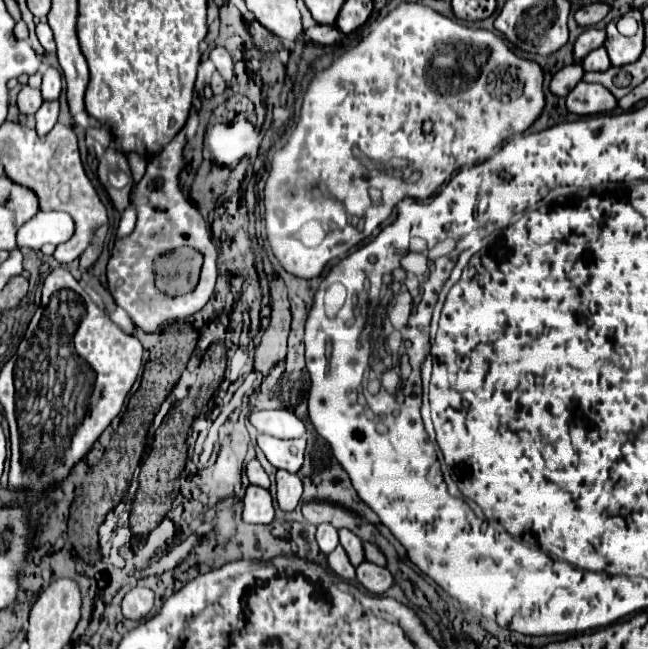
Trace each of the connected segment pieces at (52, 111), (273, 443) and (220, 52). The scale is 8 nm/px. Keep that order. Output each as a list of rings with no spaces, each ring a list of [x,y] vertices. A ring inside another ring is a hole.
[[[43,102],[43,106],[37,110],[35,120],[37,120],[37,134],[47,136],[59,116],[59,102]]]
[[[259,434],[257,444],[275,468],[283,468],[287,472],[297,472],[303,464],[303,454],[305,454],[305,446],[307,446],[305,438],[281,440],[281,438],[273,438],[267,434]]]
[[[217,46],[215,50],[211,50],[209,58],[215,62],[215,68],[217,68],[219,74],[223,76],[223,80],[229,82],[231,76],[233,76],[233,62],[231,62],[231,56],[227,54],[227,50],[221,48],[221,46]]]

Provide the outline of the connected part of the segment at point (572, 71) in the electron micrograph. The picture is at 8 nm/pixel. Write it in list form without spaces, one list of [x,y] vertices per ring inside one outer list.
[[[571,64],[561,68],[553,80],[551,80],[551,92],[557,96],[567,96],[569,90],[573,90],[573,86],[577,86],[583,80],[583,66],[581,64]]]

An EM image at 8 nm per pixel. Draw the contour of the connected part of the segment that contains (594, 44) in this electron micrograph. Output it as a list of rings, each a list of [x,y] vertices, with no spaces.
[[[587,28],[579,38],[577,38],[577,44],[573,48],[573,56],[575,56],[575,62],[581,62],[591,50],[599,48],[605,44],[605,30],[597,30],[597,28]]]

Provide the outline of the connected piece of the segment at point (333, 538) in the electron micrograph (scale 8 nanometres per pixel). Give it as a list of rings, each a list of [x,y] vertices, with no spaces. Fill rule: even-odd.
[[[329,524],[317,526],[317,542],[319,542],[319,548],[321,548],[325,554],[333,552],[333,550],[339,546],[337,528],[333,528],[333,526],[329,526]]]

